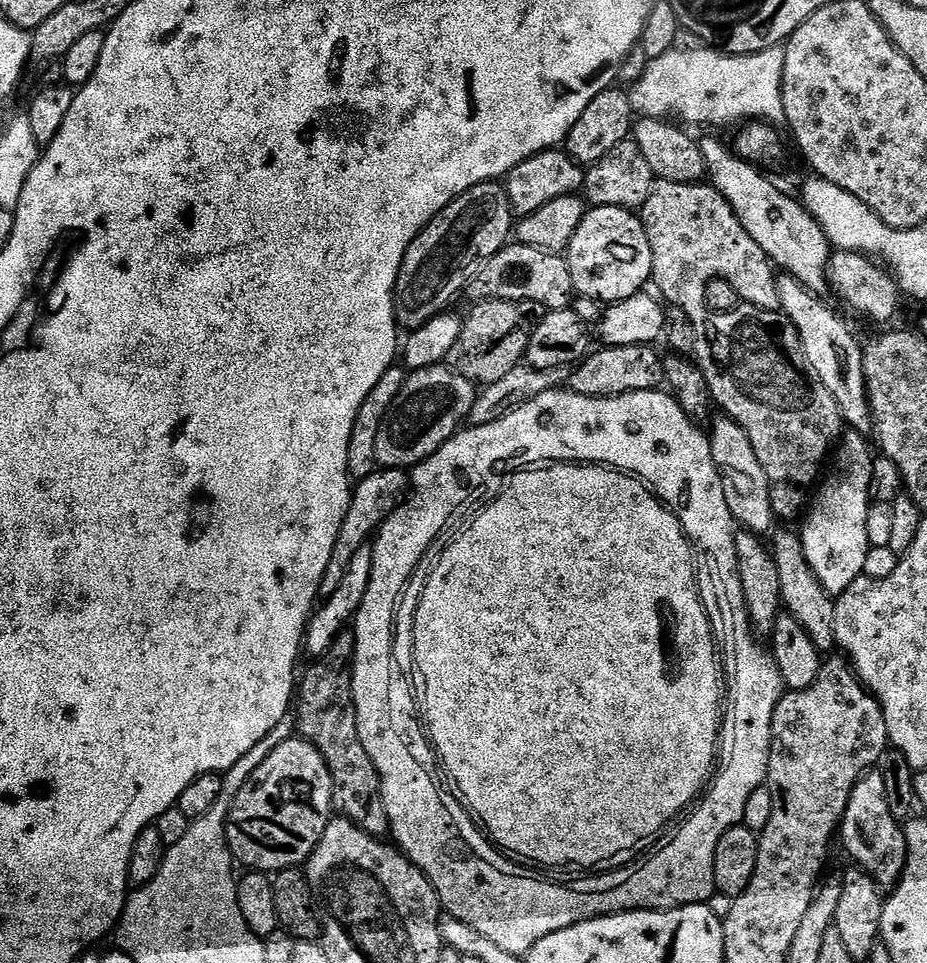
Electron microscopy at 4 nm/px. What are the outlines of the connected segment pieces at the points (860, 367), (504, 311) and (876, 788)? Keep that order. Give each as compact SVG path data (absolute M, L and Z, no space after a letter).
M787 274L777 279L780 312L798 330L802 350L808 359L812 373L834 394L838 402L840 417L849 429L861 434L868 434L872 429L871 406L867 396L866 374L864 373L864 349L861 341L856 341L848 324L828 304L820 301L821 297L812 292L798 278Z
M481 300L471 307L472 313L463 317L458 338L454 346L450 346L446 364L477 386L493 384L524 360L528 349L530 320L528 324L527 318L520 313L521 305L511 304L509 300Z
M878 770L867 772L854 786L838 836L839 839L844 839L844 848L852 855L851 863L855 867L870 874L870 878L874 878L874 882L882 890L895 888L900 875L904 873L908 843L901 821L890 814L885 779Z

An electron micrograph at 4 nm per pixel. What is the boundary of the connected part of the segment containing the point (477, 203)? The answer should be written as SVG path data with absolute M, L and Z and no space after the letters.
M489 182L479 184L470 190L466 190L464 196L460 196L433 218L428 227L424 228L410 242L410 250L406 250L406 258L400 267L400 273L396 279L396 323L401 329L411 330L420 328L426 322L430 322L441 314L447 313L456 295L465 291L466 285L472 281L478 273L484 269L484 265L497 256L509 243L514 232L514 217L508 192L503 183Z

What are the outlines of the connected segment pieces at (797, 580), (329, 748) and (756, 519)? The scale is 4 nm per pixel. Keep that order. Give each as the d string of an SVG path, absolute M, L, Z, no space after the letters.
M795 531L779 532L771 537L770 551L778 566L778 578L782 582L783 607L794 618L798 618L798 622L802 622L812 641L820 647L821 653L831 653L837 647L836 631L832 625L836 616L836 601L810 570L810 564L806 562L806 550L802 550L799 535Z
M345 630L334 638L330 650L324 656L311 661L308 673L303 673L294 700L296 728L301 737L326 758L326 766L332 775L332 807L345 820L353 820L363 832L377 838L389 835L388 815L380 789L380 775L362 746L358 734L358 718L352 693L352 660L356 656L356 633Z
M723 414L711 421L710 429L708 437L711 442L713 469L722 478L726 506L729 507L733 520L743 529L756 535L769 535L775 529L774 523L776 523L776 517L773 514L771 484L762 464L758 461L750 438L736 422Z

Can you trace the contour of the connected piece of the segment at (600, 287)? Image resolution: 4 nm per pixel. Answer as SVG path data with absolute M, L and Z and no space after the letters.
M589 207L582 226L570 238L566 259L573 289L592 300L604 300L605 305L630 298L652 279L652 255L644 224L635 211L626 208Z

